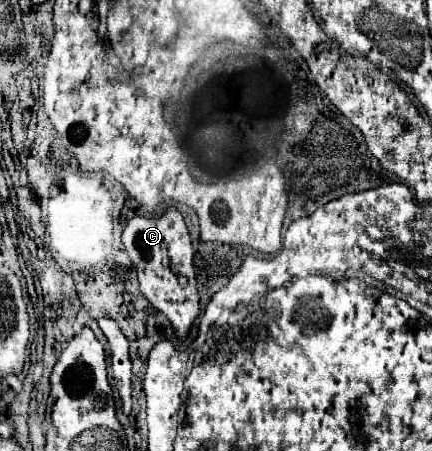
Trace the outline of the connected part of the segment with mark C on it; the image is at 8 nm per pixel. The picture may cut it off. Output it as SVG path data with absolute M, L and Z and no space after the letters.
M172 207L162 215L136 215L128 221L122 233L122 243L138 271L140 291L158 311L170 319L178 339L184 339L200 315L200 305L194 271L194 249L182 213Z

